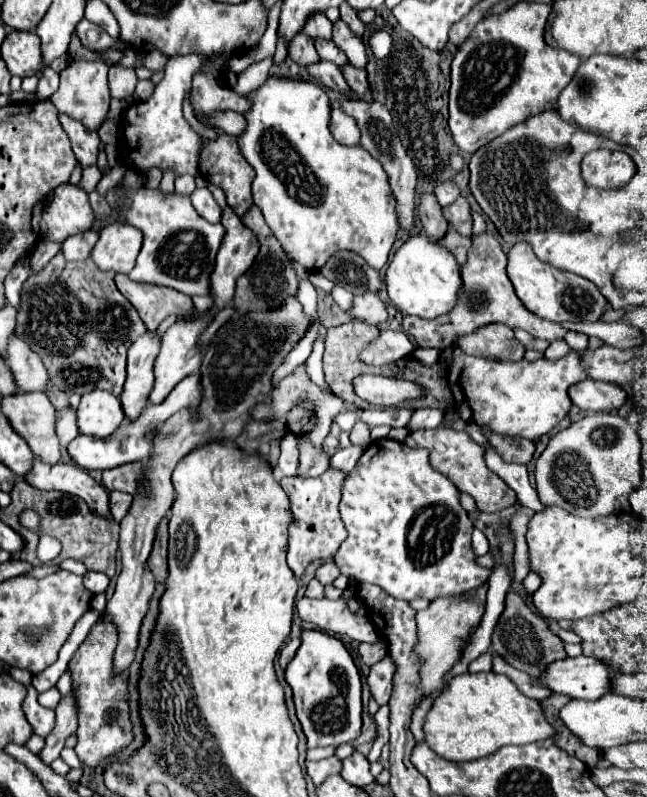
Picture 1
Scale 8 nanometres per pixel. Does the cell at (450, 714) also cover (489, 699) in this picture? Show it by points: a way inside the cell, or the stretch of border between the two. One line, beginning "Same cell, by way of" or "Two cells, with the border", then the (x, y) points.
Same cell, by way of (458, 705)

